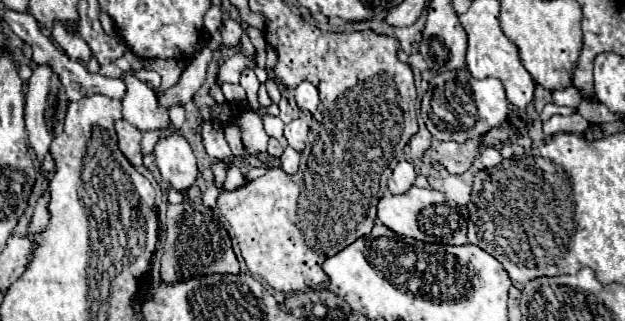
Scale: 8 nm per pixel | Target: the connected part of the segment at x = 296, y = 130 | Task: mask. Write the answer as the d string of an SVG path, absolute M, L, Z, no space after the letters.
M302 116L302 118L292 120L290 124L286 124L284 138L288 140L288 146L302 152L302 148L306 144L306 138L308 138L308 132L310 132L310 122L312 122L310 116Z

